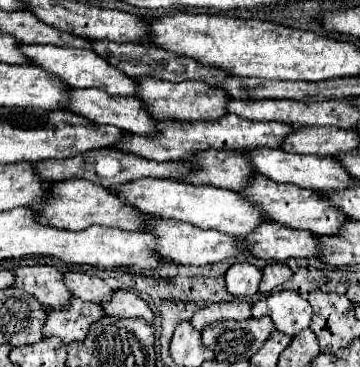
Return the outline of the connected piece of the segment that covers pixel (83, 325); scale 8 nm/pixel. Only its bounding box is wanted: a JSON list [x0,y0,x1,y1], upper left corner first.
[43,297,105,345]

